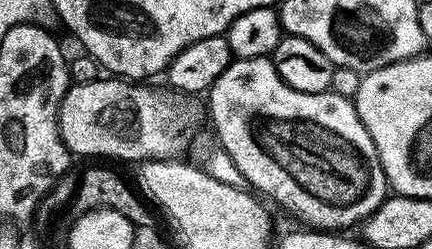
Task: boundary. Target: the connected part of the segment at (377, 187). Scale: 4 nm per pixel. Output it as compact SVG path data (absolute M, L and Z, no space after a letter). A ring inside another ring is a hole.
M271 57L236 58L228 65L226 72L222 72L222 76L218 76L218 80L214 80L214 84L206 92L207 98L208 114L212 117L211 129L219 138L220 143L226 148L226 152L230 152L230 160L234 160L234 164L238 164L238 172L242 172L245 183L253 191L263 195L265 199L273 198L282 209L289 210L300 221L297 223L313 230L344 232L347 231L347 226L353 225L352 227L355 227L363 222L365 218L369 218L382 205L385 198L389 197L390 187L386 176L382 172L382 164L378 160L374 140L370 140L370 132L366 132L366 128L356 111L356 104L353 99L343 98L331 92L311 94L310 92L298 92L294 88L290 88L290 84L286 84L282 80L282 76L278 76Z

